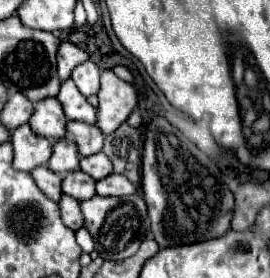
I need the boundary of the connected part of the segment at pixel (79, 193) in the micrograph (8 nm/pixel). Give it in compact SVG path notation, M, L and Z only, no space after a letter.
M82 170L68 172L62 178L62 190L64 190L64 194L70 194L70 196L74 196L80 202L82 200L90 200L96 194L94 184L96 184L96 180L92 176L88 176L86 172L82 172Z

